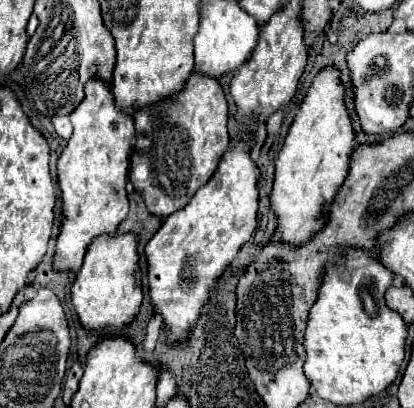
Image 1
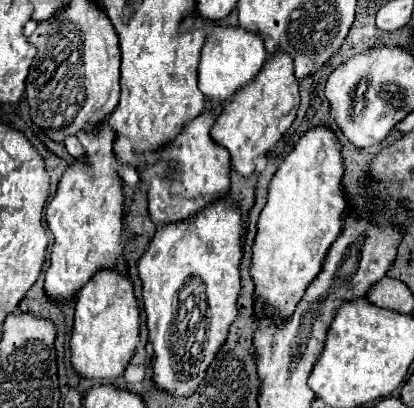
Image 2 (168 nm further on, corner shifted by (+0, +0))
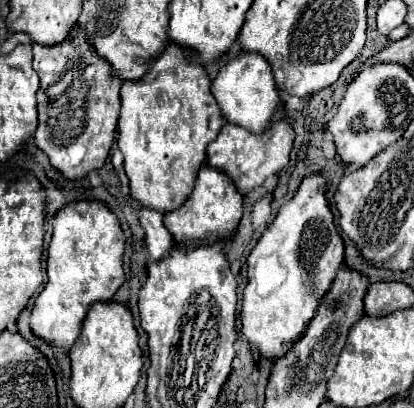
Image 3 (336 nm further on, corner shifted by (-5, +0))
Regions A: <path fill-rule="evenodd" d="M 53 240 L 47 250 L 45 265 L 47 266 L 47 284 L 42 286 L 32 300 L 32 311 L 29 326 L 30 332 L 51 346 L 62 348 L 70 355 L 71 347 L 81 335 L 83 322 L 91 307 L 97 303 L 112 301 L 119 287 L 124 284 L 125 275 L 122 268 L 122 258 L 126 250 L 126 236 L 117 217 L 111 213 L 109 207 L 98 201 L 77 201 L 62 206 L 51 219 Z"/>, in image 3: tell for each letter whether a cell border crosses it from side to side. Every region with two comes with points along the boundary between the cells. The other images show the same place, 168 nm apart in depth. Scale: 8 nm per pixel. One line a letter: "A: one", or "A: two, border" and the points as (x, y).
A: one

